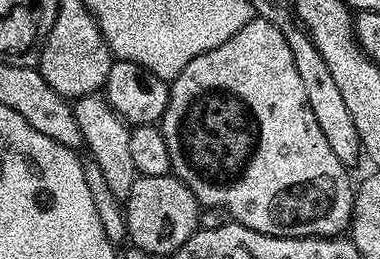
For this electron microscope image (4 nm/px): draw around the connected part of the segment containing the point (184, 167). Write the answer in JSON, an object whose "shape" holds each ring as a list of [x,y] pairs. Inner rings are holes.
{"shape":[[[260,17],[249,20],[235,37],[227,37],[223,45],[211,49],[207,53],[199,53],[183,66],[182,71],[169,83],[169,100],[163,117],[159,120],[163,133],[163,141],[167,141],[167,153],[171,155],[171,172],[178,179],[184,181],[187,189],[195,193],[198,204],[202,208],[218,207],[226,211],[228,218],[235,223],[241,223],[247,229],[255,229],[255,233],[263,233],[271,237],[287,237],[288,239],[302,239],[315,237],[327,239],[337,237],[348,228],[349,218],[353,212],[354,180],[349,180],[350,168],[345,167],[335,157],[331,145],[327,145],[327,137],[323,137],[323,129],[319,129],[319,121],[315,121],[315,113],[311,113],[311,105],[307,105],[307,97],[303,93],[303,84],[299,73],[295,70],[295,57],[291,53],[291,45],[287,45],[285,34],[275,26]]]}

